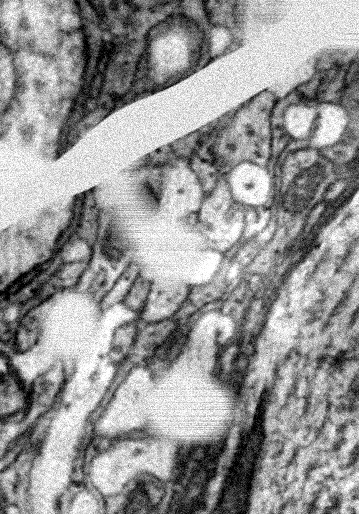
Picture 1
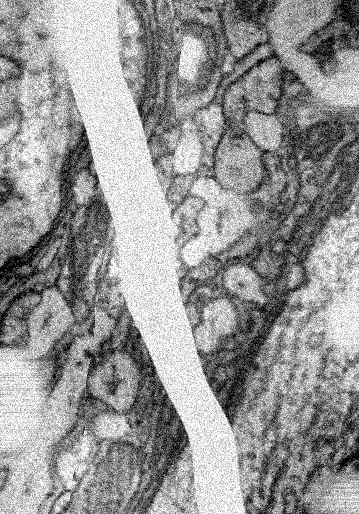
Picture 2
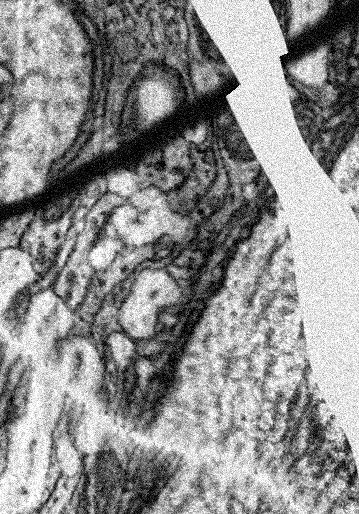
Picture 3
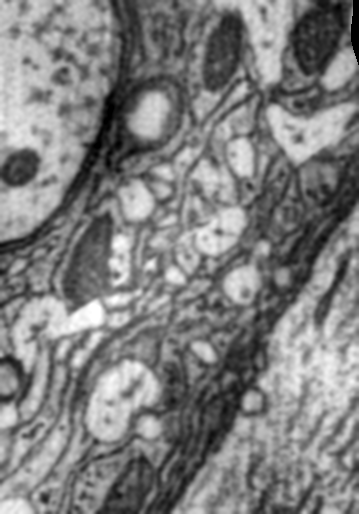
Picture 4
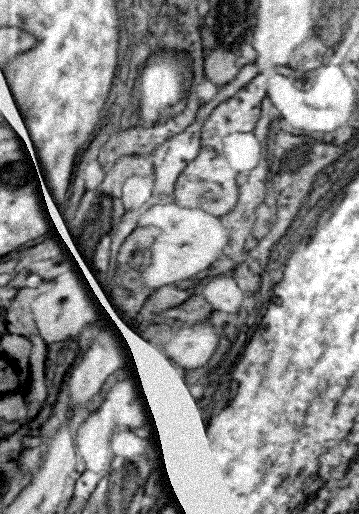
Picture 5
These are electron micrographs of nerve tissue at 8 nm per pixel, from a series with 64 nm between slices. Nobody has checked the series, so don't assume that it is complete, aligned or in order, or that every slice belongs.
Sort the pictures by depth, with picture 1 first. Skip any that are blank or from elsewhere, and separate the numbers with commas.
1, 3, 2, 5, 4

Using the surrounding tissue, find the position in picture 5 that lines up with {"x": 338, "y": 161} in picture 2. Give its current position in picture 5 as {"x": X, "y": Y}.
{"x": 312, "y": 180}

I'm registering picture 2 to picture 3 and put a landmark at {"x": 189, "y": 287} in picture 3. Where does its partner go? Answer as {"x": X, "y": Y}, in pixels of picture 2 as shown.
{"x": 270, "y": 281}

